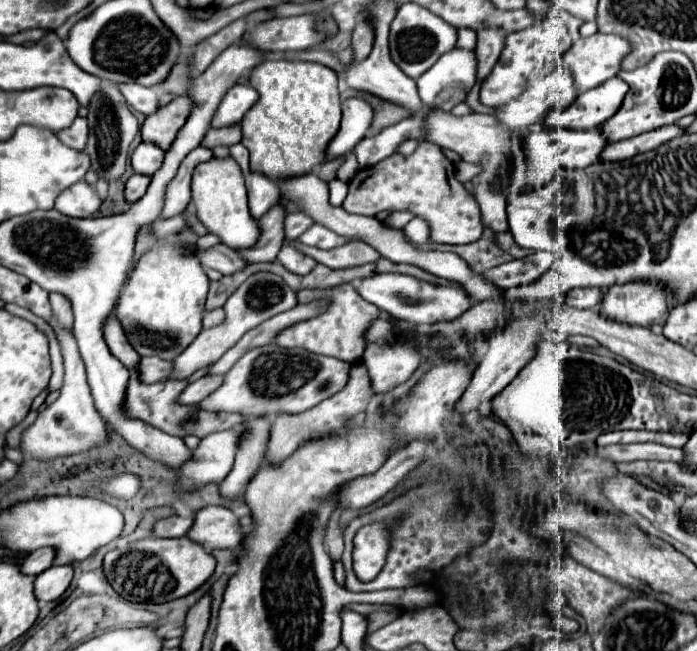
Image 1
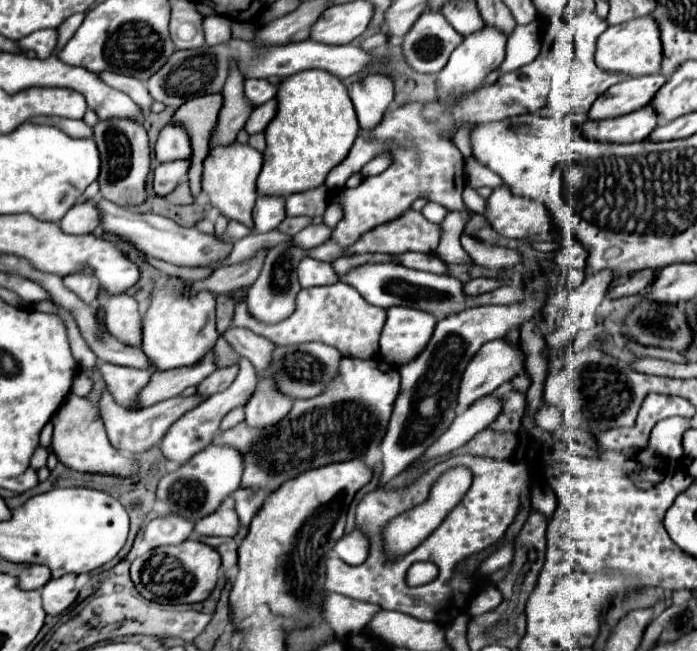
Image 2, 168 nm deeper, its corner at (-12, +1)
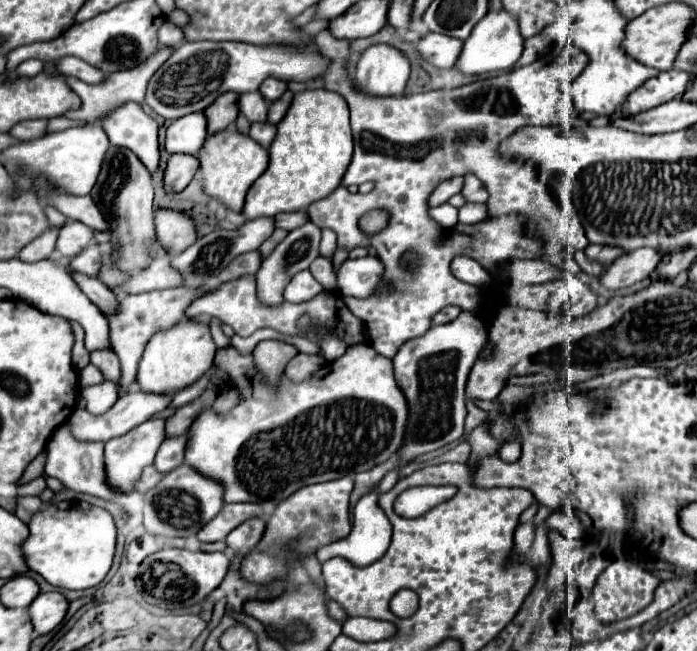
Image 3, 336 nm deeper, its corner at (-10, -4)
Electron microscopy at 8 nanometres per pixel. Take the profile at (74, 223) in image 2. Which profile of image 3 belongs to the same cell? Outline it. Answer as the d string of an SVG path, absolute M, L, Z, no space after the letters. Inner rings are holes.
M68 221L60 229L60 235L56 241L56 251L64 257L74 257L90 245L92 237L94 237L94 231L90 227L86 227L84 223L78 223L78 221Z

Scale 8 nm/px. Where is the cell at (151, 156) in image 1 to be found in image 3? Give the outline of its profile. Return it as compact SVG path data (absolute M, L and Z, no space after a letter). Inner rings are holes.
M190 113L176 119L166 129L166 151L170 155L196 155L206 141L206 119L202 113Z

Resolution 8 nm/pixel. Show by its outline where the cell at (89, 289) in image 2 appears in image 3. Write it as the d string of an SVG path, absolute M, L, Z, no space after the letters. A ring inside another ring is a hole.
M90 245L88 249L84 249L80 255L76 255L70 261L70 271L82 273L86 277L98 277L100 265L102 265L102 257L98 253L98 247L96 245Z

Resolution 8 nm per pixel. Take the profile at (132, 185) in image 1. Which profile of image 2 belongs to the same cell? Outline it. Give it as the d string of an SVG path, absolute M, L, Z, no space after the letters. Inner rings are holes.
M174 160L174 162L164 162L154 170L154 190L158 196L170 194L178 182L188 174L190 170L190 160Z

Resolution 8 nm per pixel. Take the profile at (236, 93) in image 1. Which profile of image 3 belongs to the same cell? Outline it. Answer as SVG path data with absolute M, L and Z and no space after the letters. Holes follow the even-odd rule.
M266 79L264 83L262 83L262 87L258 89L260 93L262 93L262 97L268 101L268 103L272 103L272 101L276 101L284 91L286 91L286 83L284 81L280 81L280 79Z

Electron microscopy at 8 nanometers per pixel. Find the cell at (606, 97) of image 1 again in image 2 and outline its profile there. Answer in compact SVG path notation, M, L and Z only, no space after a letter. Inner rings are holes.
M662 74L652 76L640 76L640 78L628 78L612 88L608 88L590 108L588 116L592 120L598 118L616 118L628 112L634 112L638 108L644 108L650 104L656 96L656 90L664 86L664 80L668 80Z

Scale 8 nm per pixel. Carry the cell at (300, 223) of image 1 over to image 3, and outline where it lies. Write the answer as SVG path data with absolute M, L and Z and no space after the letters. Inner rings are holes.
M276 229L276 231L274 231L274 233L272 233L264 243L262 243L262 247L260 247L262 257L264 257L264 255L270 255L270 251L274 251L274 247L276 247L276 245L286 237L286 235L288 235L288 233L286 233L284 229Z

